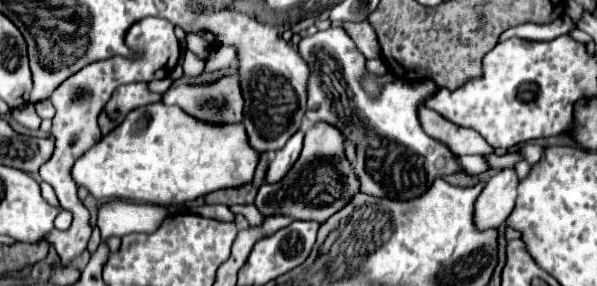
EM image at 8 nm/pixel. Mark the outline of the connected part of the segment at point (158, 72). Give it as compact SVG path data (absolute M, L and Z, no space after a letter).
M147 17L147 19L137 21L127 31L125 43L131 51L137 53L135 59L115 55L107 61L91 63L91 65L83 67L81 71L77 71L75 75L71 75L67 81L63 81L49 97L53 107L55 107L55 117L53 117L53 127L51 127L51 135L55 137L55 153L39 169L39 175L45 183L49 183L55 189L57 199L61 203L61 209L65 209L73 215L73 223L67 231L47 233L43 239L47 239L47 243L51 243L51 247L57 251L57 255L61 257L63 263L71 263L77 255L81 255L87 249L87 241L91 237L89 211L83 207L81 199L77 197L77 183L71 177L71 167L73 167L75 159L79 159L83 153L87 153L103 137L99 131L99 125L97 125L97 115L101 113L101 109L105 107L105 103L109 101L109 97L113 95L113 91L119 85L137 83L137 81L149 83L157 77L159 79L167 77L173 69L173 65L169 61L171 51L175 51L175 65L179 61L179 41L175 37L175 27L165 19Z

